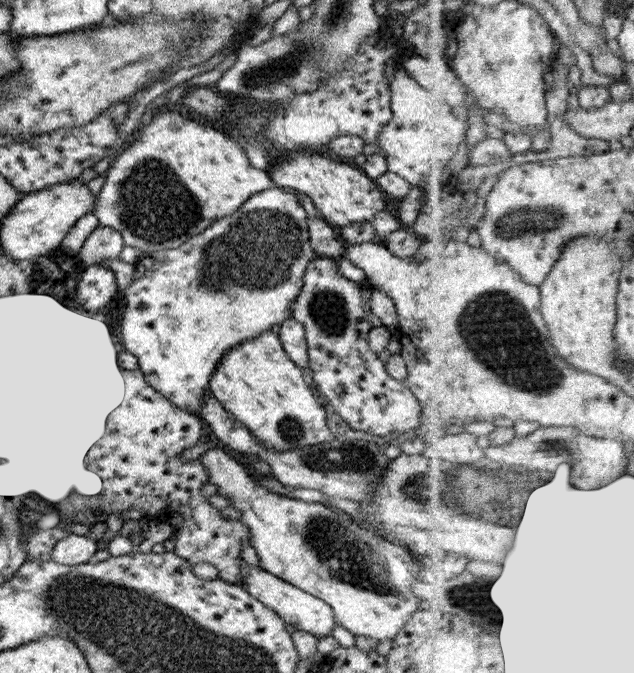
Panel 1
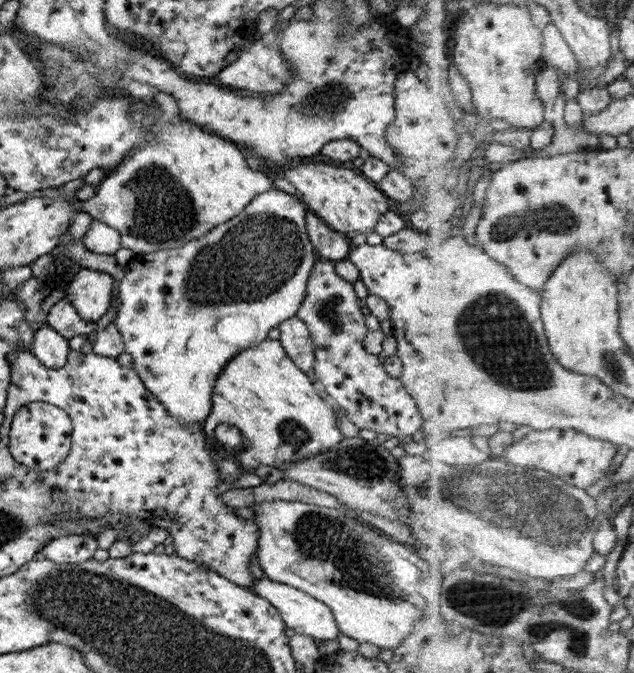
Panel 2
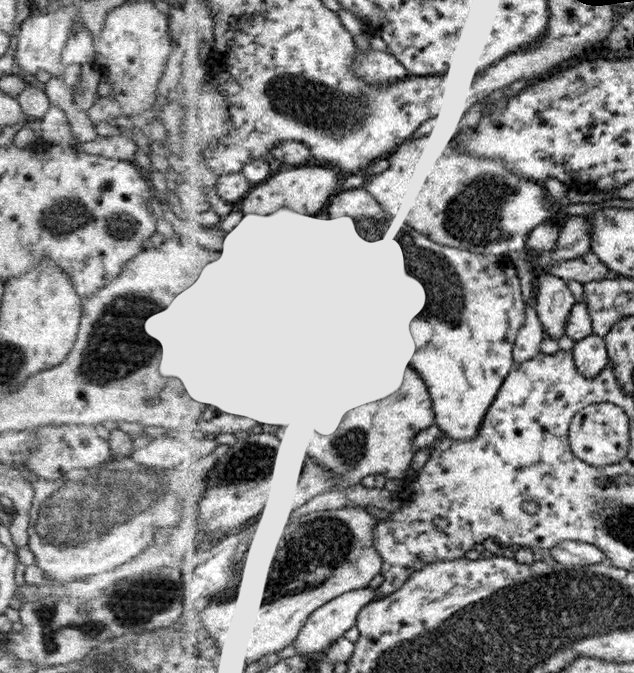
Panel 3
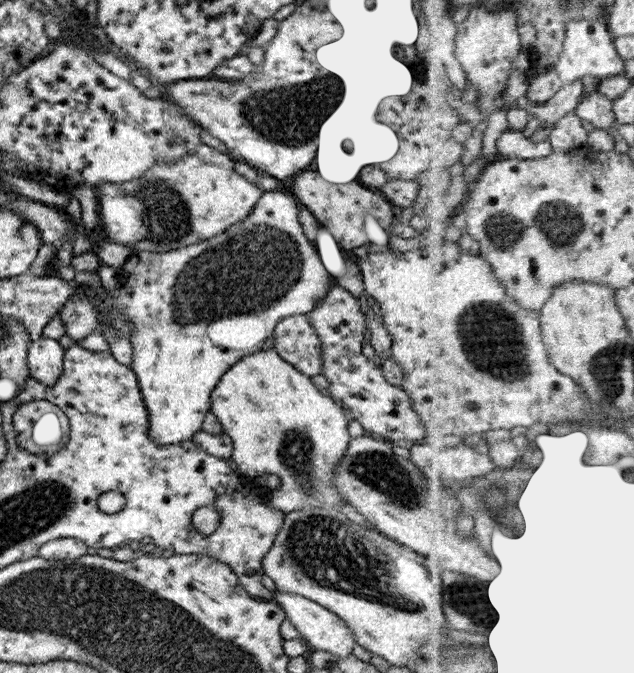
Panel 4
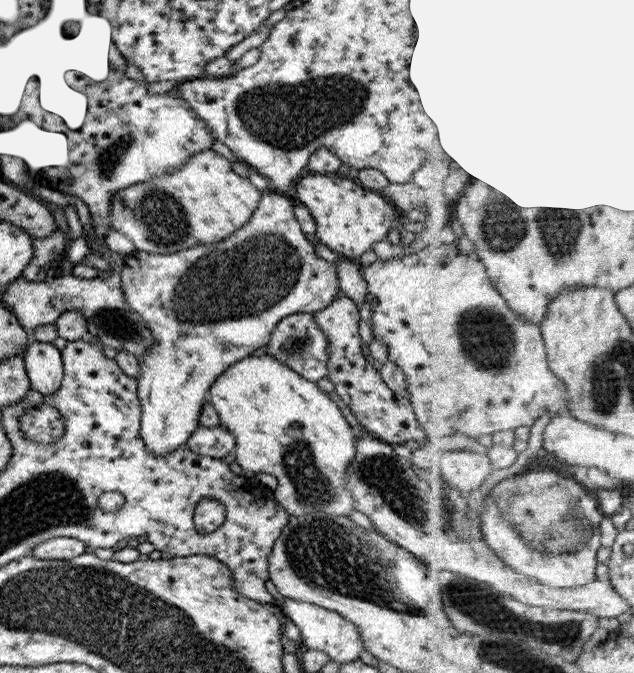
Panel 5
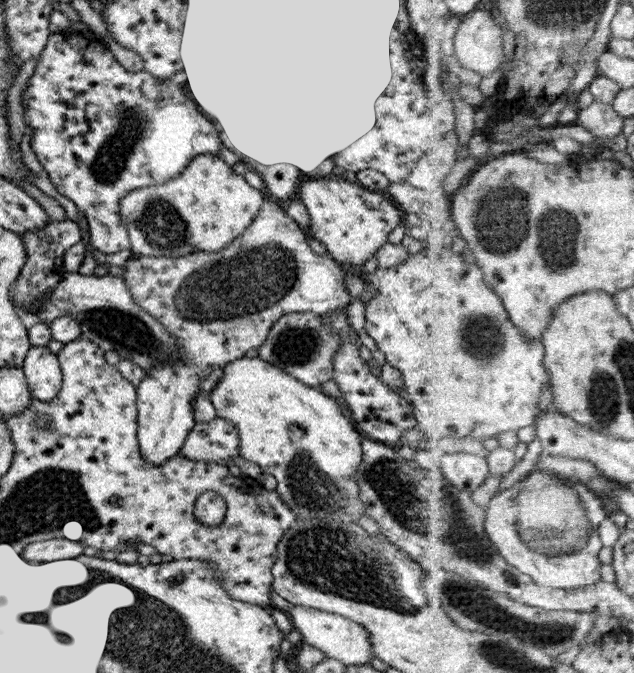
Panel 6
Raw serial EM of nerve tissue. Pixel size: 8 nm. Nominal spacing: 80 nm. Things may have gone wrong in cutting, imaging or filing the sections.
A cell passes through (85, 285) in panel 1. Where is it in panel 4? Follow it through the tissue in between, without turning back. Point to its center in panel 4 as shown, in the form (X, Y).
(80, 317)

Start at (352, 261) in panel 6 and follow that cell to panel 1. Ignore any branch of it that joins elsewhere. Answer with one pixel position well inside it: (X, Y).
(344, 195)

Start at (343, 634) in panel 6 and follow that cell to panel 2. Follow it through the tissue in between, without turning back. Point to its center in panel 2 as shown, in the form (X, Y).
(307, 616)

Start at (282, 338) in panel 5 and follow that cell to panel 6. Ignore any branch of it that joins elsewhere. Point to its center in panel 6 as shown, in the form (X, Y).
(302, 345)

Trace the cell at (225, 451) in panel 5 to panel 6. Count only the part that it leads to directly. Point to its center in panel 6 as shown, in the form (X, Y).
(215, 442)

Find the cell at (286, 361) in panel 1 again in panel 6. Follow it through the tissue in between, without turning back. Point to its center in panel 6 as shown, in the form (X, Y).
(303, 438)

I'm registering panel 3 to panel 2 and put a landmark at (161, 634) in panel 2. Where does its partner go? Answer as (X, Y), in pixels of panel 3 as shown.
(480, 637)

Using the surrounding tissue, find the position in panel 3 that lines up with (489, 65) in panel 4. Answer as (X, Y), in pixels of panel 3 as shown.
(138, 63)

